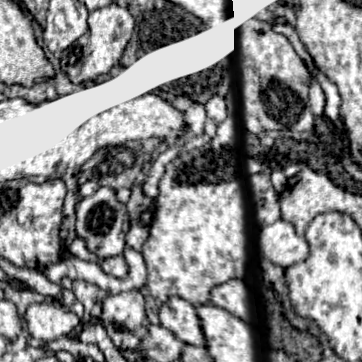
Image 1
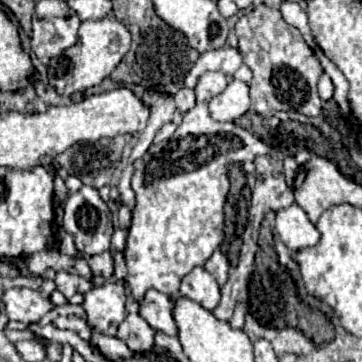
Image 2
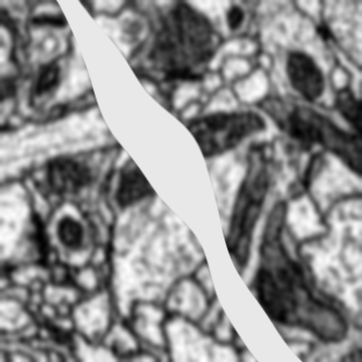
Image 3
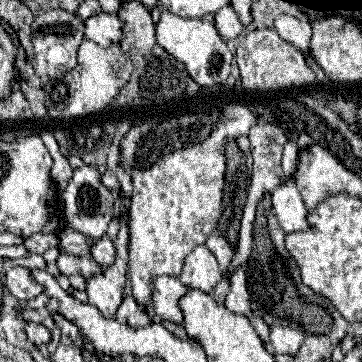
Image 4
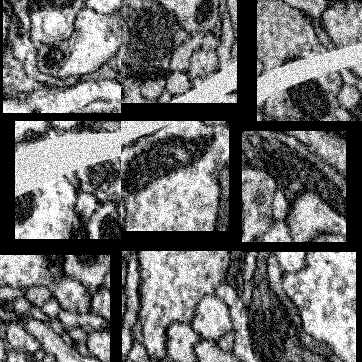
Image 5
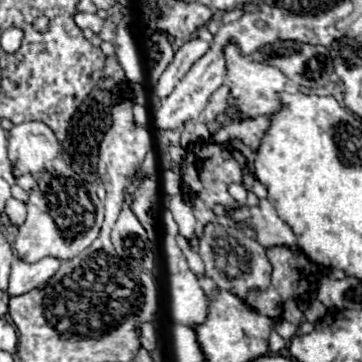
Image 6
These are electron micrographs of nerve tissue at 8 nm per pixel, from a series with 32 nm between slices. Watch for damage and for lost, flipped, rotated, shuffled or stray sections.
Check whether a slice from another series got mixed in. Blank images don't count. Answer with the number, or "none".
6

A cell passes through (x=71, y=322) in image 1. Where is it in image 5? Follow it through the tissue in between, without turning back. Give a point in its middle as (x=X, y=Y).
(x=19, y=339)

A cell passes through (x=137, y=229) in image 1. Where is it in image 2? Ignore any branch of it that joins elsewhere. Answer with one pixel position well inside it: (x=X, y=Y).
(x=120, y=237)

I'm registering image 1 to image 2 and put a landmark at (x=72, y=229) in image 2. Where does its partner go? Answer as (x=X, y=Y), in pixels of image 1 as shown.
(x=84, y=232)

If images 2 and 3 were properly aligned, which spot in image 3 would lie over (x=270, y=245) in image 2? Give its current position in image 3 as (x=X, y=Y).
(x=278, y=239)

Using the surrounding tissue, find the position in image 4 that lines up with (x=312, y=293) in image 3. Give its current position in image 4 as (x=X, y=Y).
(x=301, y=285)

